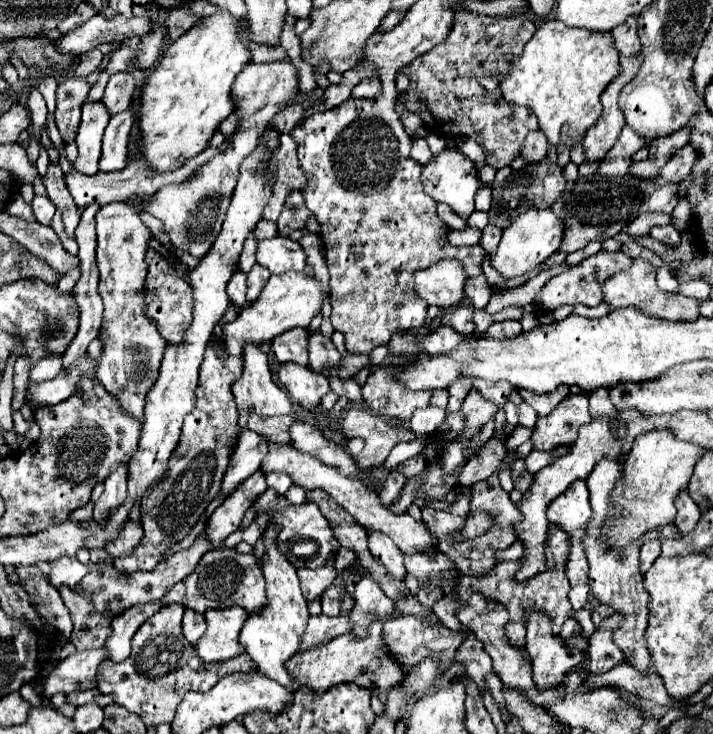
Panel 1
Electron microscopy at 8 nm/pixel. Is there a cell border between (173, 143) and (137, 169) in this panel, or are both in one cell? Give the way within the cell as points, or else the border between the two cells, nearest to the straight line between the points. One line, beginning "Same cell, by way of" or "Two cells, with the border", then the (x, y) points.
Two cells, with the border (142, 157), (148, 161), (149, 167), (152, 170), (159, 173), (171, 172), (181, 168), (189, 159), (203, 152), (209, 145)

